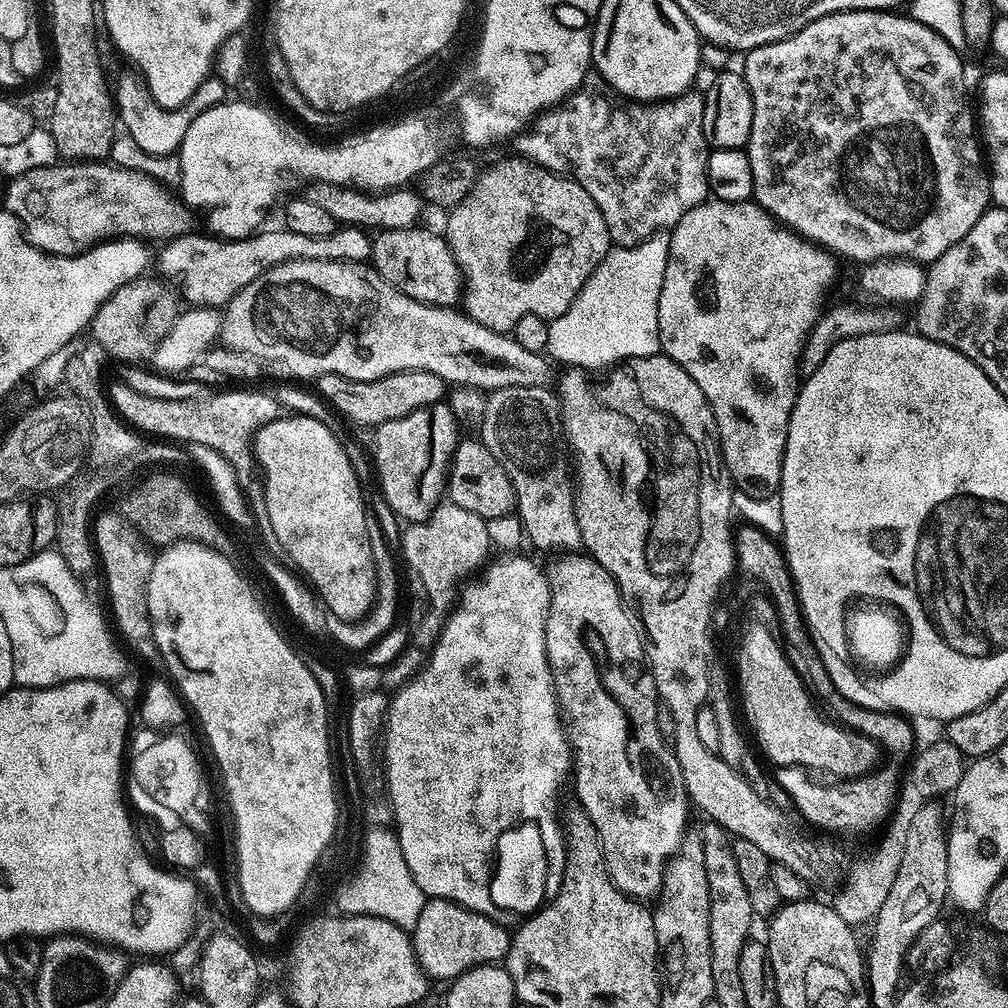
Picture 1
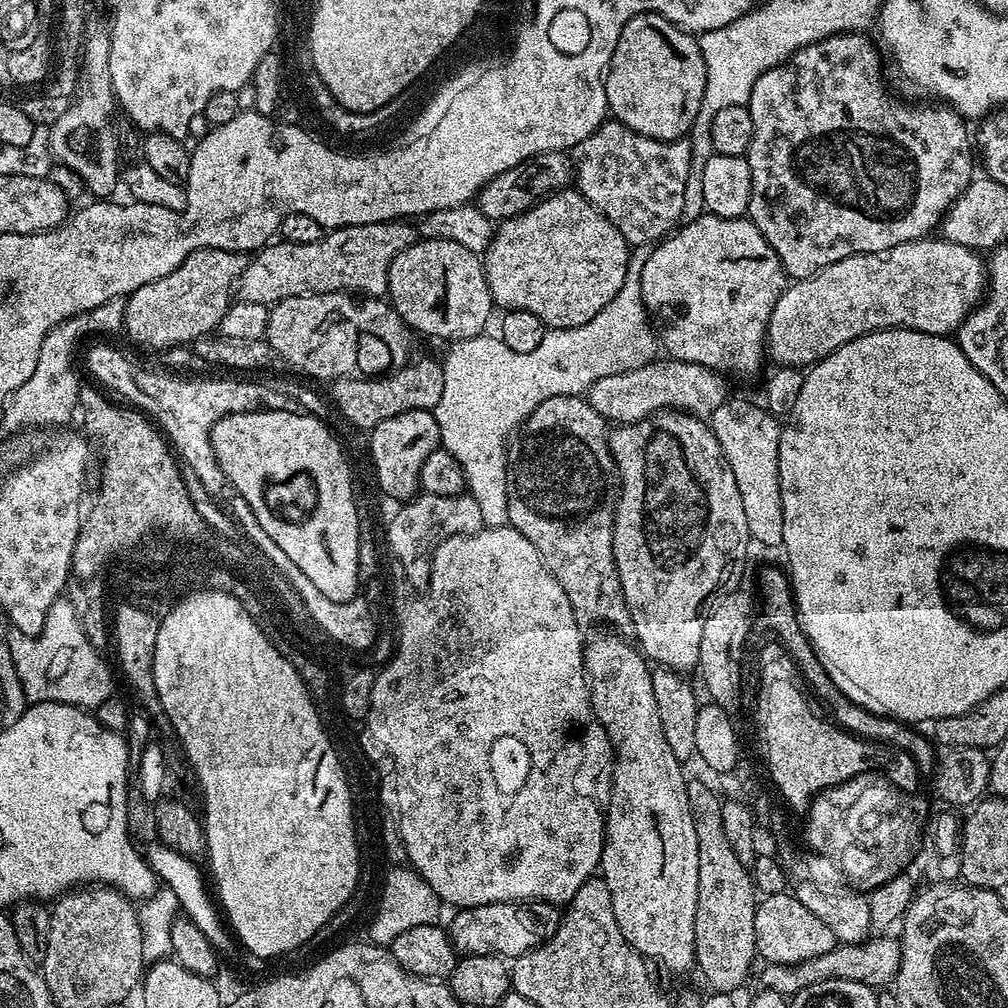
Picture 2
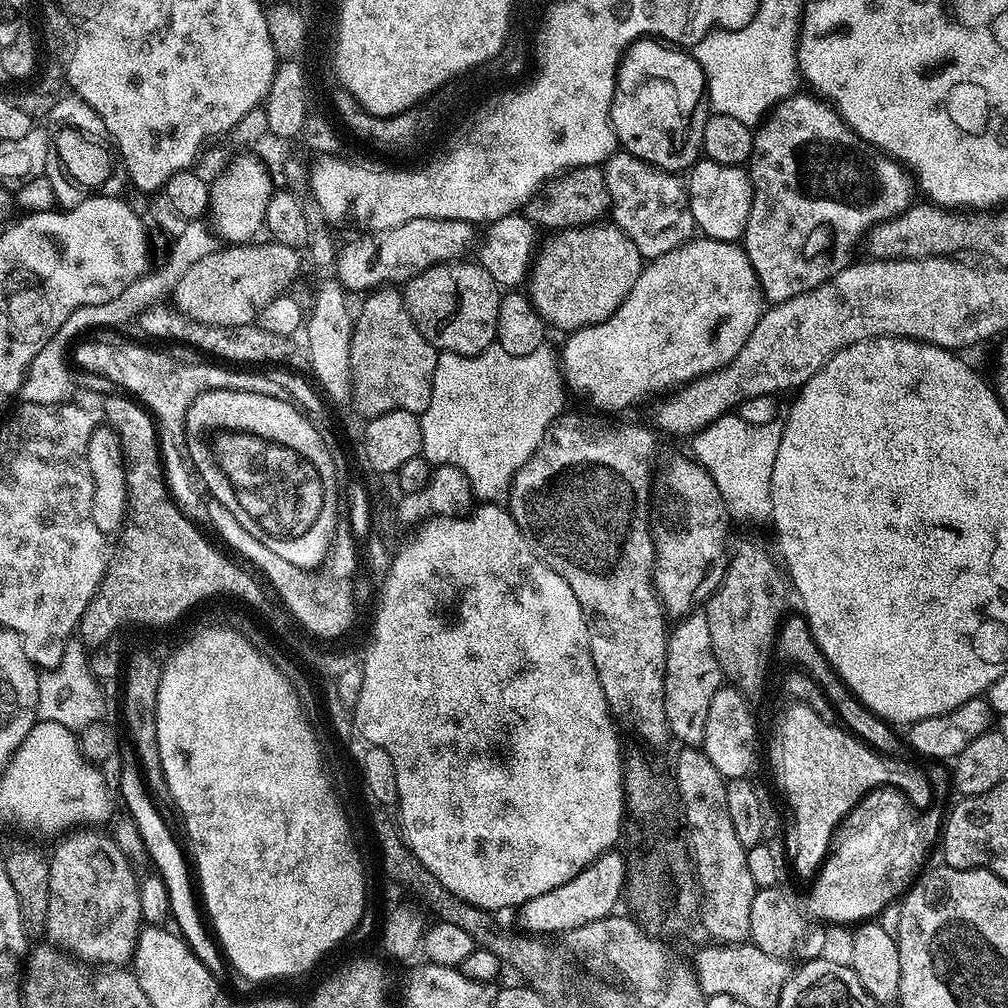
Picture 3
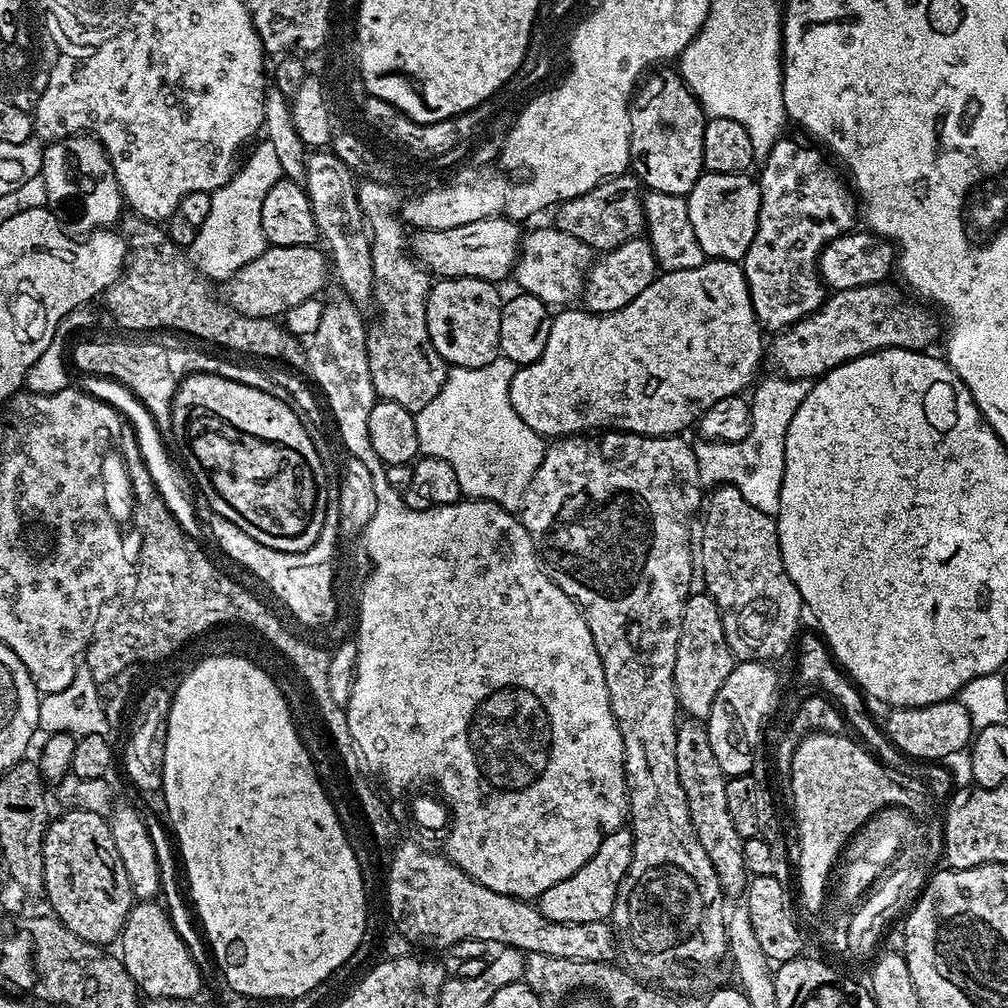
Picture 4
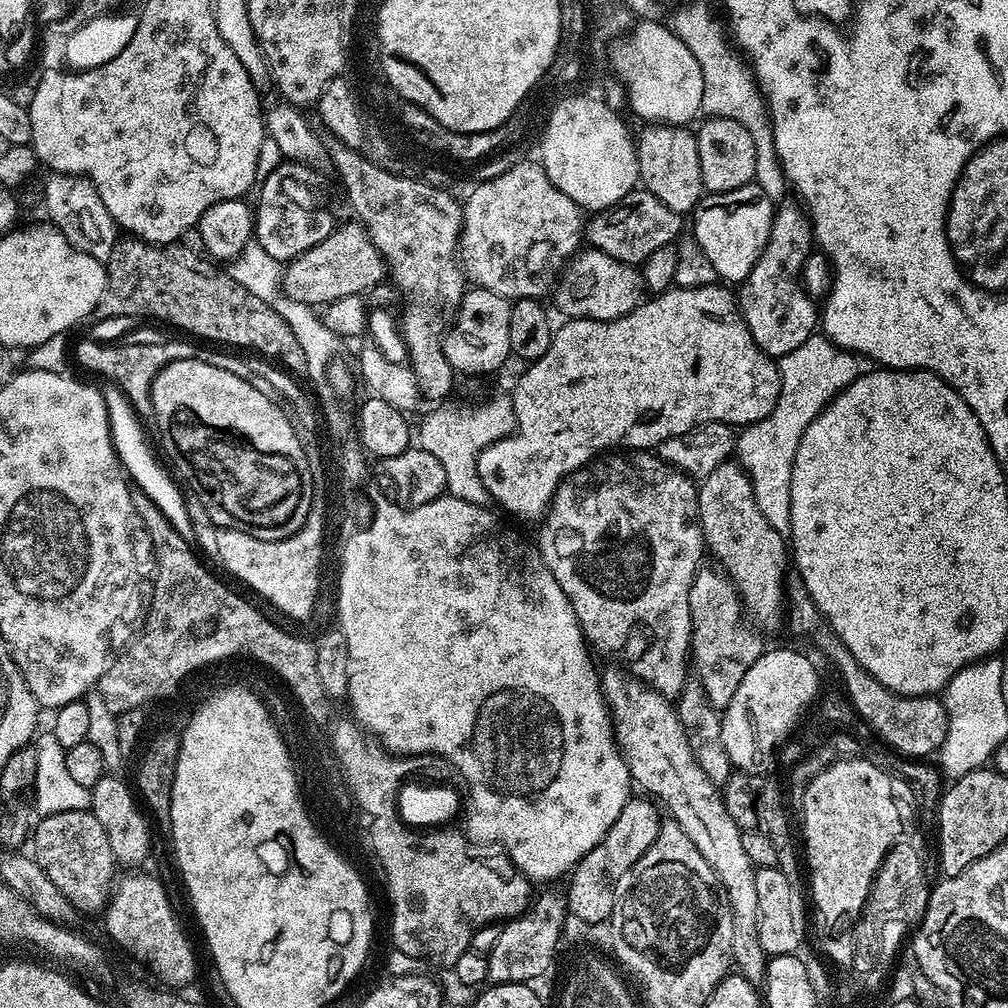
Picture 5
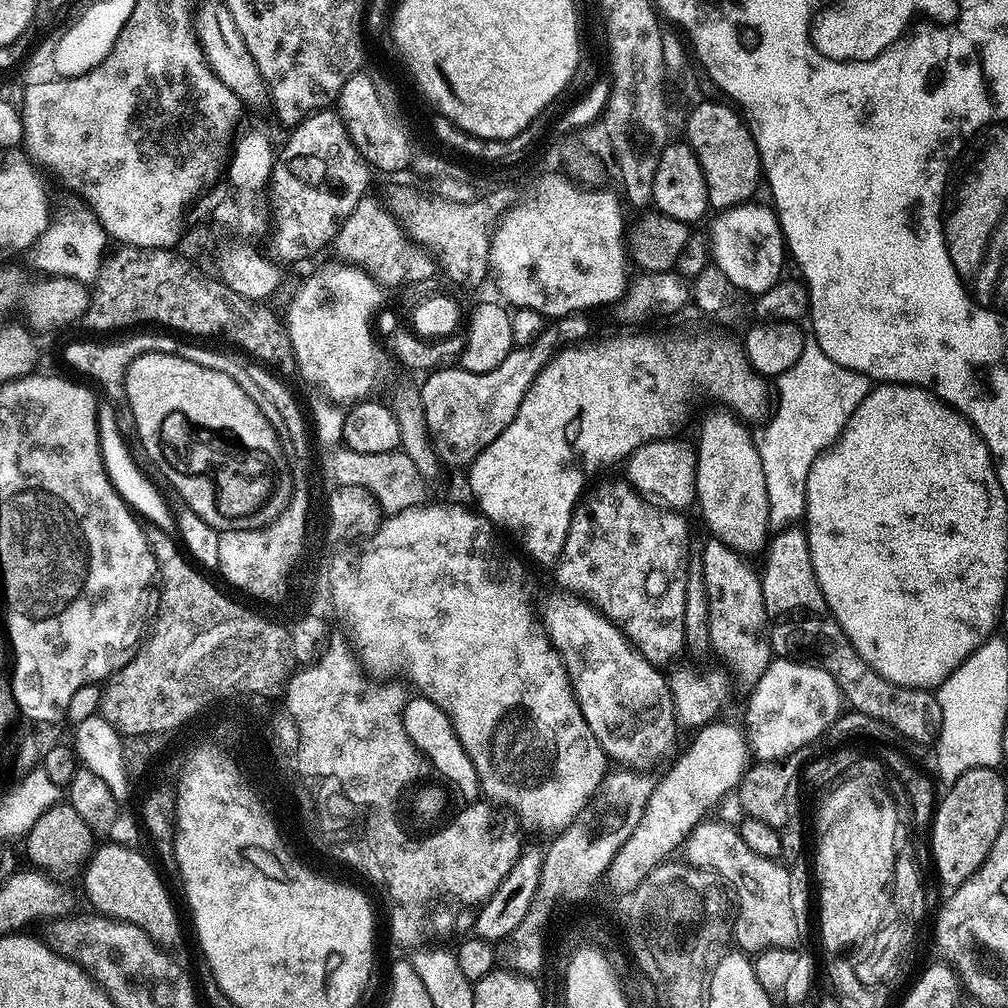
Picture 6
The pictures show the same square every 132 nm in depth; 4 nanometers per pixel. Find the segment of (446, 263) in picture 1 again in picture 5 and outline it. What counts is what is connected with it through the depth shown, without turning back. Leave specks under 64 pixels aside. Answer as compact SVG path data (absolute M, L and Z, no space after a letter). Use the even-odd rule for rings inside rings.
M469 287L465 291L464 297L458 301L456 321L452 324L452 329L442 336L446 362L450 362L453 373L465 372L468 376L480 376L483 372L496 372L507 360L510 360L512 351L510 350L510 310L512 304L506 298L498 294L490 294L490 290L485 288Z

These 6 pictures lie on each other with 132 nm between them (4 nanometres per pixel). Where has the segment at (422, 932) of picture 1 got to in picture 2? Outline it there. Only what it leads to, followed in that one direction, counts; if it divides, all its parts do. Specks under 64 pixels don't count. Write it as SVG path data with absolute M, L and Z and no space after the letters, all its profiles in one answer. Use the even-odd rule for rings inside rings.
M509 902L462 908L455 915L446 931L457 953L515 958L545 944L558 930L562 912L547 902Z

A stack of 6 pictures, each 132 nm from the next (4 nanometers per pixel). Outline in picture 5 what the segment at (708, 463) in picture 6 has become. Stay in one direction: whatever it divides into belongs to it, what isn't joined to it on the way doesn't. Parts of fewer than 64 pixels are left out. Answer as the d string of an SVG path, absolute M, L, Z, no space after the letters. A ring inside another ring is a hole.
M722 463L699 481L698 499L700 531L704 534L707 551L716 555L715 563L732 579L747 619L765 633L774 631L779 624L781 627L786 616L786 573L790 568L790 552L785 537L774 530L774 526L766 522L762 510L758 510L750 478L739 463Z

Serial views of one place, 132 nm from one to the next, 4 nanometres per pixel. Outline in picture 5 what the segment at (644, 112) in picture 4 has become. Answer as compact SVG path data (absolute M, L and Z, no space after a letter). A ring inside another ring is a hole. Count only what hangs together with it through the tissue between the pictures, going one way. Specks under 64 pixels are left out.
M655 122L649 123L645 128L648 129L641 136L638 136L638 143L635 145L638 166L640 167L639 183L650 194L654 194L654 198L666 202L666 206L670 206L670 210L681 214L691 213L700 197L705 195L702 166L698 166L698 146L693 129L678 124L658 124Z

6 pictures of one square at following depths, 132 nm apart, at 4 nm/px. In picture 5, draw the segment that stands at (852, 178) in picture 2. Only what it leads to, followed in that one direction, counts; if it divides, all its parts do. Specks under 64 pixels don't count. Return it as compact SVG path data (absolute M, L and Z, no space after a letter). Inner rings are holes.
M784 202L772 213L770 238L750 274L739 285L738 303L754 342L766 355L779 358L798 350L818 328L818 304L800 282L800 271L814 248L812 225L801 205Z

